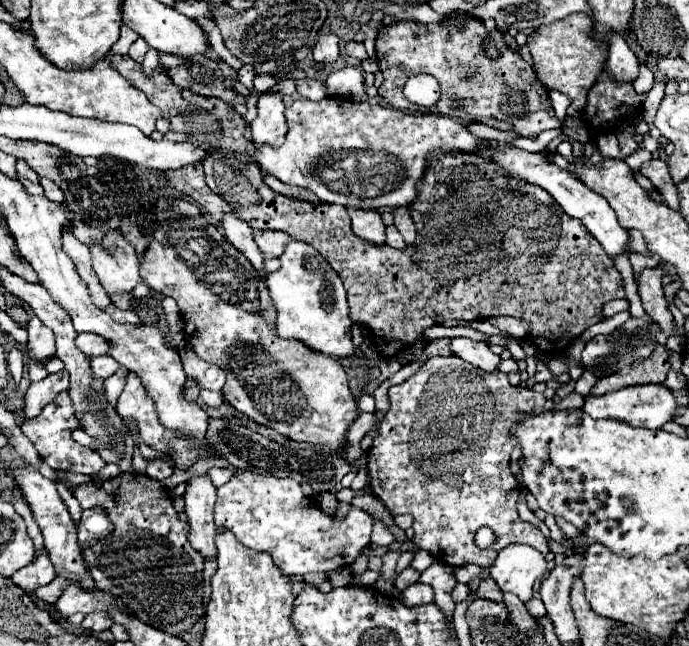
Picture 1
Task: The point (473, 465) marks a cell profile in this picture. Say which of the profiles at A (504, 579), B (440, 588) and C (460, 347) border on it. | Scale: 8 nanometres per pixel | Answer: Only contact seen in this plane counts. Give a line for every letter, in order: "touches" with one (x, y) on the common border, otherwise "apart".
A: touches (516, 543)
B: touches (446, 564)
C: touches (473, 364)

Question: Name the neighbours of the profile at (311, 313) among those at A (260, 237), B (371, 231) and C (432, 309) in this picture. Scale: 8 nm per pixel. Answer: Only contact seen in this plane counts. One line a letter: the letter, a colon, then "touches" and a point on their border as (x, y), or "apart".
A: touches (284, 247)
B: apart
C: touches (333, 269)

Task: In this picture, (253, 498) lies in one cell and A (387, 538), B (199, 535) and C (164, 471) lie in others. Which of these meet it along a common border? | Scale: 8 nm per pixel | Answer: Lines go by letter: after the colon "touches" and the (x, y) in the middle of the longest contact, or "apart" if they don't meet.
A: touches (371, 531)
B: touches (213, 510)
C: apart

